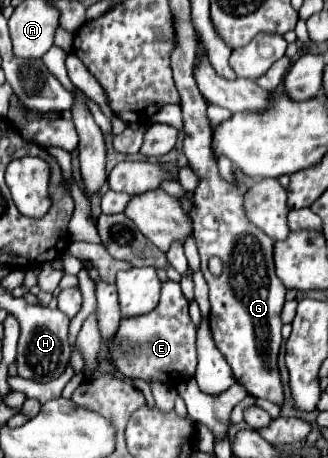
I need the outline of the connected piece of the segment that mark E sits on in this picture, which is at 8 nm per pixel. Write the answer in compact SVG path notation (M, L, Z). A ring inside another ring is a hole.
M171 279L163 281L161 301L151 313L135 319L121 319L119 337L115 337L115 345L111 345L107 353L115 353L111 361L125 377L139 377L145 381L155 379L161 383L171 383L167 371L183 371L185 377L193 377L197 365L195 325L189 317L189 301L185 299L181 285Z

